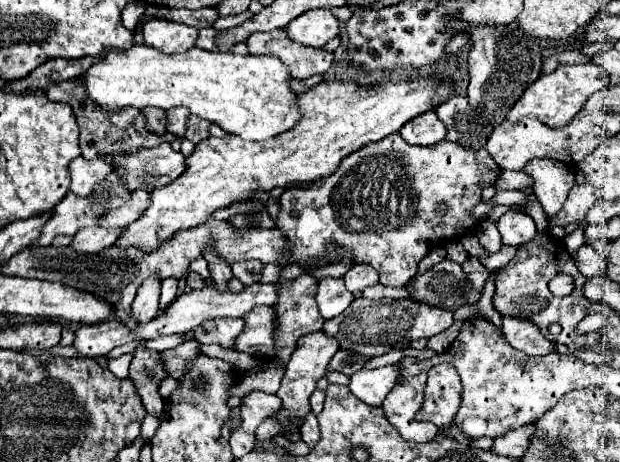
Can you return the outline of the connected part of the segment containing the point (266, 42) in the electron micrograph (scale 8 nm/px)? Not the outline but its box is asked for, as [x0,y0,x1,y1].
[246,29,332,79]

